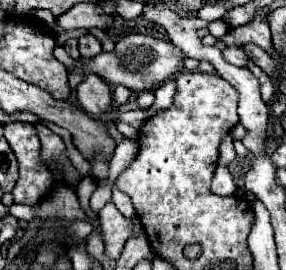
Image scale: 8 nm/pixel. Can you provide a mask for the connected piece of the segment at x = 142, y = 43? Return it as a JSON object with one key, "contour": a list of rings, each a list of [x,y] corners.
{"contour":[[[130,34],[124,36],[114,52],[102,52],[94,58],[80,58],[82,64],[82,74],[69,74],[68,84],[72,90],[84,79],[84,74],[96,74],[100,78],[104,78],[108,84],[112,86],[126,86],[132,92],[144,92],[144,90],[154,90],[158,88],[162,82],[174,78],[178,72],[182,72],[184,68],[184,58],[186,54],[182,50],[178,50],[174,44],[164,42],[164,40],[154,40],[150,36],[142,36],[142,34]]]}

